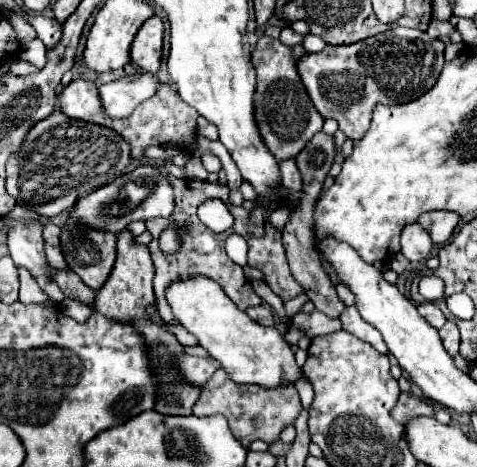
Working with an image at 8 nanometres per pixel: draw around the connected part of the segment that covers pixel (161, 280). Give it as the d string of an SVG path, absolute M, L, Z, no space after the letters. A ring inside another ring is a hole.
M173 178L171 184L173 184L173 188L175 188L175 210L173 210L173 214L171 214L171 220L181 226L183 248L181 248L177 254L173 254L173 256L161 254L159 244L157 244L157 238L159 238L159 234L161 234L161 230L165 228L165 218L153 218L153 220L147 222L147 230L153 234L153 240L151 240L151 244L149 244L149 250L151 250L153 264L155 264L155 274L157 274L157 276L155 276L155 300L157 300L161 318L163 318L165 322L177 324L177 320L175 320L173 314L171 314L171 308L169 308L167 300L163 298L163 290L165 290L165 286L167 286L169 282L179 280L179 278L189 278L189 276L193 276L193 274L203 274L203 276L215 280L215 282L225 290L225 294L227 294L241 310L245 310L245 308L249 308L249 306L261 304L263 300L255 294L255 290L251 288L249 280L245 278L245 282L243 282L243 268L237 266L237 264L235 264L231 258L227 258L227 254L225 254L223 244L225 244L225 238L227 238L227 232L215 234L215 232L211 232L211 230L197 218L197 208L199 208L199 204L201 204L203 200L207 200L207 198L227 198L227 196L229 196L229 194L227 194L227 186L219 186L217 182L207 182L207 180L179 180L179 178Z

